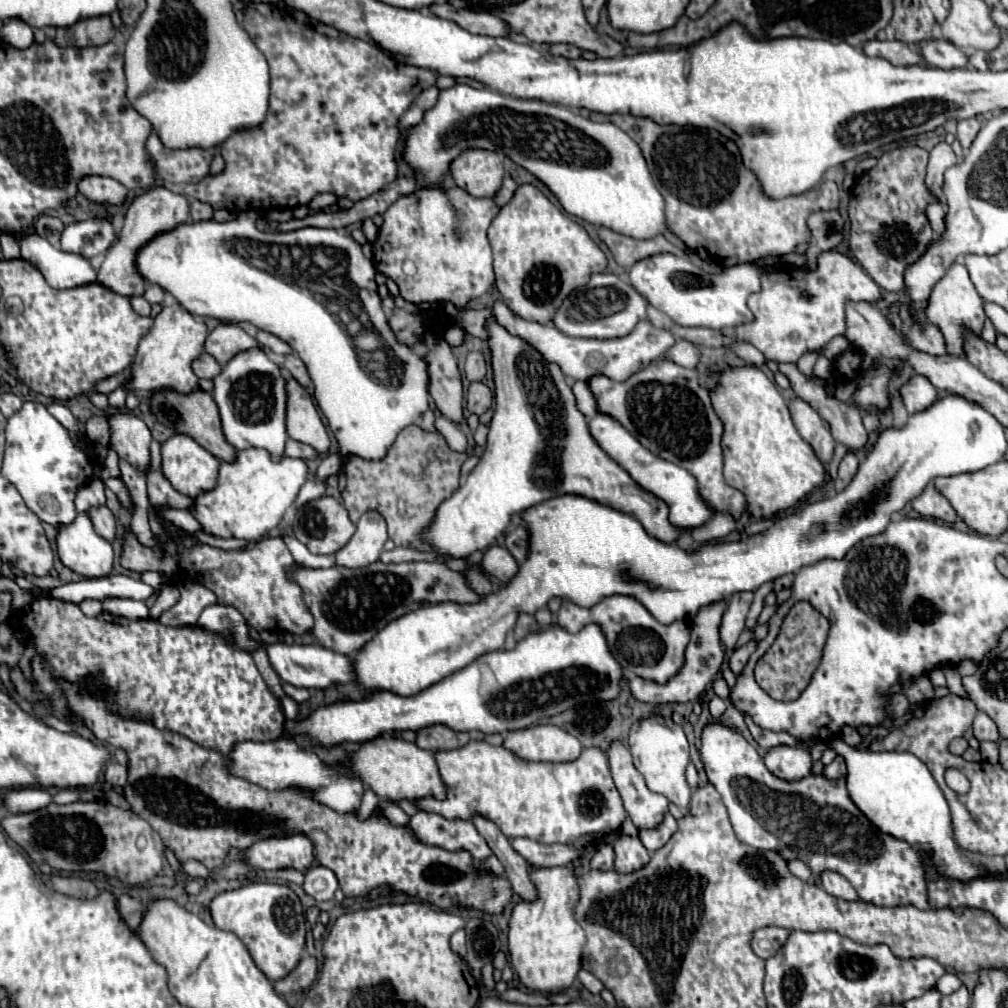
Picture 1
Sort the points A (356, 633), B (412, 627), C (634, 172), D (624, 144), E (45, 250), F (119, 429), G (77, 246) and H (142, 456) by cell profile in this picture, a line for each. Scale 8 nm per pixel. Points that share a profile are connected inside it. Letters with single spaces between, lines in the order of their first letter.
A
B
C D
E
F H
G

